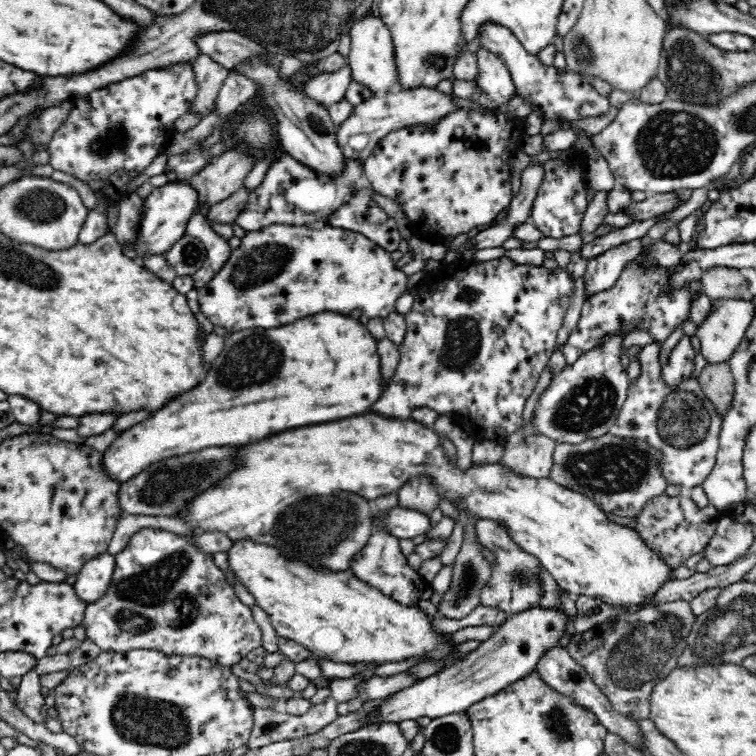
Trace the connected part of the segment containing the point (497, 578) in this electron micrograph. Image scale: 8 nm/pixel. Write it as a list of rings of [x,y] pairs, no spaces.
[[[478,519],[474,526],[480,545],[494,552],[494,557],[496,557],[496,562],[490,562],[492,576],[490,576],[488,584],[482,588],[482,592],[480,592],[480,604],[510,614],[538,607],[541,597],[541,580],[539,580],[538,573],[543,567],[539,560],[517,546],[507,535],[506,528],[495,520]]]

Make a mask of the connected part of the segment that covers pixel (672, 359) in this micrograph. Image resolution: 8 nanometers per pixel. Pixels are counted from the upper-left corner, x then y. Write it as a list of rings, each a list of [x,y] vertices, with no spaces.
[[[684,334],[662,366],[662,381],[666,385],[675,385],[690,378],[693,375],[695,354],[690,338]]]

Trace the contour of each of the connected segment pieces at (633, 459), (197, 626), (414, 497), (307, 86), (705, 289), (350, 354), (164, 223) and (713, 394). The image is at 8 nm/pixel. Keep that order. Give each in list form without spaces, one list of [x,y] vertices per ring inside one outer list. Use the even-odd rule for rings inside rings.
[[[604,434],[587,438],[580,444],[555,442],[549,477],[566,488],[590,497],[604,512],[634,517],[642,506],[668,485],[660,473],[661,454],[639,438],[622,438]]]
[[[141,528],[136,534],[132,535],[128,544],[118,554],[115,554],[116,568],[112,576],[112,582],[106,591],[106,594],[88,603],[85,608],[85,615],[82,625],[86,630],[87,638],[92,640],[96,646],[100,647],[103,651],[124,652],[133,648],[146,648],[156,649],[158,652],[166,653],[168,656],[172,655],[190,655],[207,658],[213,661],[218,661],[221,666],[228,666],[232,668],[258,646],[262,644],[262,633],[260,627],[252,618],[252,611],[250,606],[244,605],[238,596],[234,593],[234,587],[226,581],[225,573],[215,563],[212,554],[204,553],[193,544],[195,535],[178,536],[173,532],[167,530],[158,530],[155,528]]]
[[[414,476],[399,488],[397,495],[402,508],[417,510],[422,514],[432,514],[441,499],[431,478],[427,476]]]
[[[346,63],[336,72],[322,72],[318,76],[310,78],[300,89],[326,108],[331,104],[340,102],[345,97],[349,84],[352,82],[352,69]]]
[[[716,266],[707,269],[699,281],[702,285],[701,292],[707,294],[712,301],[726,297],[746,301],[754,298],[750,293],[748,281],[736,268]]]
[[[319,312],[280,328],[248,328],[225,336],[223,350],[194,388],[118,434],[102,454],[105,472],[122,484],[166,457],[224,444],[250,444],[290,428],[368,412],[384,390],[377,343],[359,320],[337,312]]]
[[[188,180],[169,182],[165,186],[154,188],[142,207],[139,238],[134,244],[130,244],[130,247],[121,245],[123,254],[139,263],[146,254],[165,256],[176,241],[182,239],[182,236],[186,236],[190,218],[198,213],[200,205],[198,192],[189,184]]]
[[[729,361],[707,363],[699,376],[699,383],[706,397],[716,405],[718,413],[723,416],[730,408],[735,391],[734,377]]]

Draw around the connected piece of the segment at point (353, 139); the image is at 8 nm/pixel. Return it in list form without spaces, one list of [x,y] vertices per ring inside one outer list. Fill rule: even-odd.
[[[418,87],[412,89],[395,89],[382,96],[373,94],[368,100],[357,104],[352,114],[336,131],[336,142],[346,159],[352,158],[363,162],[372,154],[372,150],[388,132],[400,130],[417,124],[433,123],[449,112],[460,109],[454,103],[454,95],[444,94],[438,89]]]

